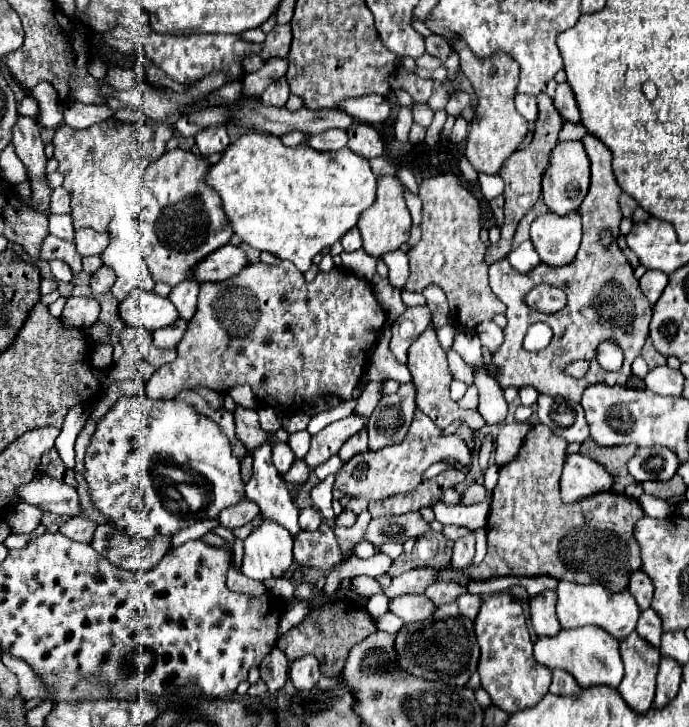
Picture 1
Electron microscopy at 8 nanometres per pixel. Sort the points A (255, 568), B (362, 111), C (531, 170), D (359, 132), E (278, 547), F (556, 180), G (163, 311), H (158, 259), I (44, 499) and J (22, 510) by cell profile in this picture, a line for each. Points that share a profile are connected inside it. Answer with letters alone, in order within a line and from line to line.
A E
B
C
D
F
G
H
I
J

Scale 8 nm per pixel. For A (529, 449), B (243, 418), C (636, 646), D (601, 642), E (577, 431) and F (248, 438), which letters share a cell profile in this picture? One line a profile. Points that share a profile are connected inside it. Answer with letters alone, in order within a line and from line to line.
A
B F
C
D
E

